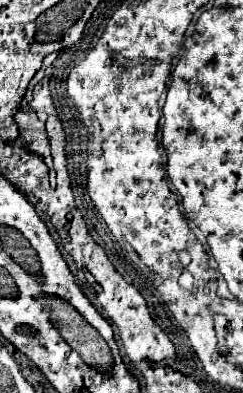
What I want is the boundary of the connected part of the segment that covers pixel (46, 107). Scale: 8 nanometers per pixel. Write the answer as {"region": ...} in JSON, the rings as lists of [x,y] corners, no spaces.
{"region":[[[46,70],[46,76],[39,81],[33,89],[33,99],[31,99],[31,109],[36,113],[38,119],[45,125],[50,119],[56,116],[56,110],[53,104],[51,93],[49,90],[49,77],[51,77],[51,70]]]}

